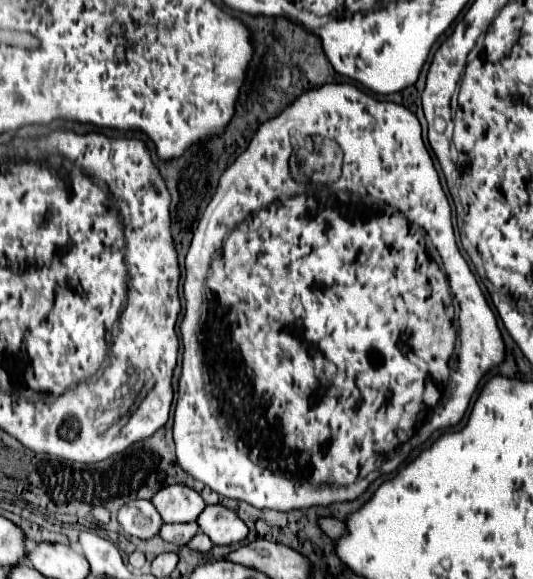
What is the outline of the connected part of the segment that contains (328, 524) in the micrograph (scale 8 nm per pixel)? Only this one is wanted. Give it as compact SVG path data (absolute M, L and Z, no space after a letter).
M325 517L321 519L321 529L331 537L331 539L339 539L347 533L347 525L343 521L337 521L333 517Z

